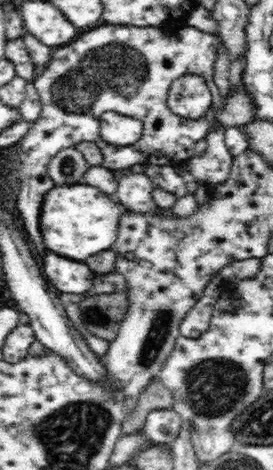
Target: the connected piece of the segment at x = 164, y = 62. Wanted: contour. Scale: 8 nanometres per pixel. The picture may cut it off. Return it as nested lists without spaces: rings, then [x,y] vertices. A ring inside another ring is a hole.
[[[99,24],[94,30],[86,30],[86,34],[81,31],[76,42],[52,50],[52,62],[42,67],[32,80],[40,96],[41,111],[19,143],[19,163],[16,164],[16,178],[20,185],[16,193],[16,211],[37,256],[44,250],[38,228],[38,210],[44,194],[56,186],[46,175],[46,166],[64,148],[84,141],[96,143],[103,156],[101,165],[111,171],[125,170],[134,164],[173,166],[195,155],[196,142],[207,138],[210,123],[221,105],[218,87],[213,83],[214,66],[222,42],[218,33],[200,31],[191,26],[164,31],[152,26]],[[184,74],[202,76],[213,97],[206,114],[197,120],[185,119],[168,109],[170,84]],[[104,112],[116,112],[143,122],[142,136],[128,146],[106,142],[100,135]]]

